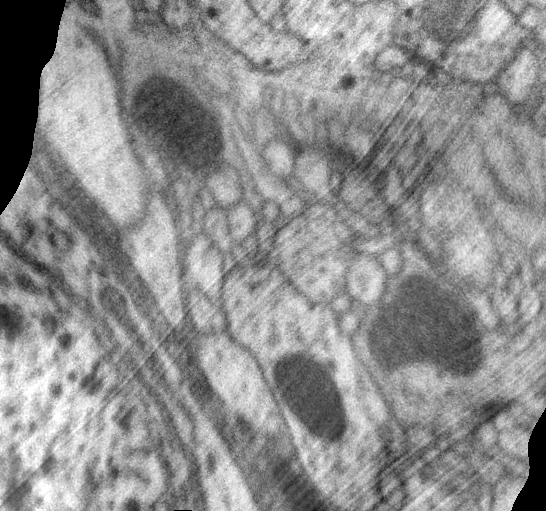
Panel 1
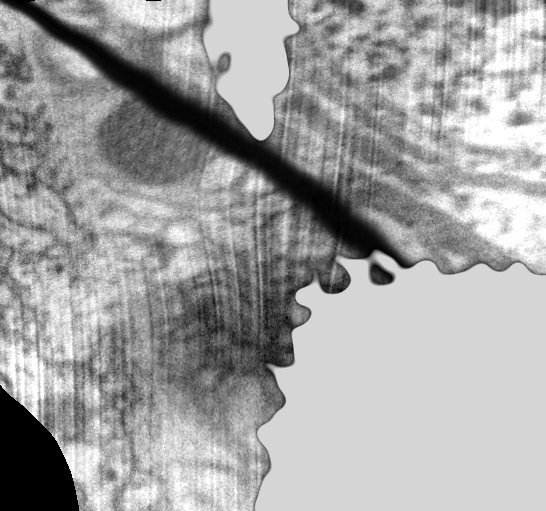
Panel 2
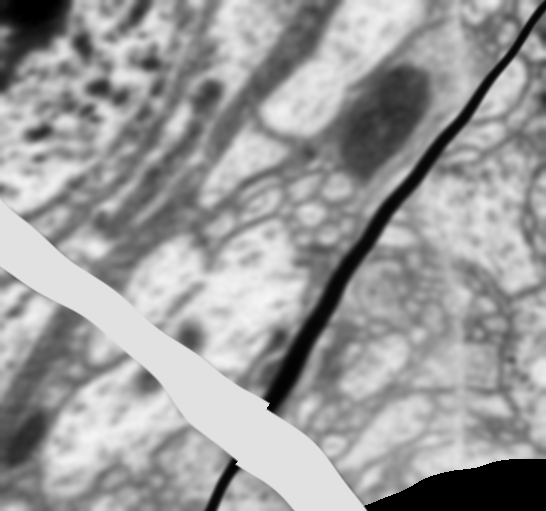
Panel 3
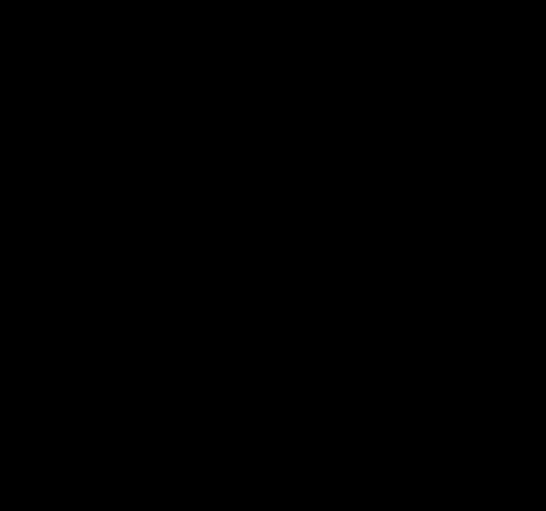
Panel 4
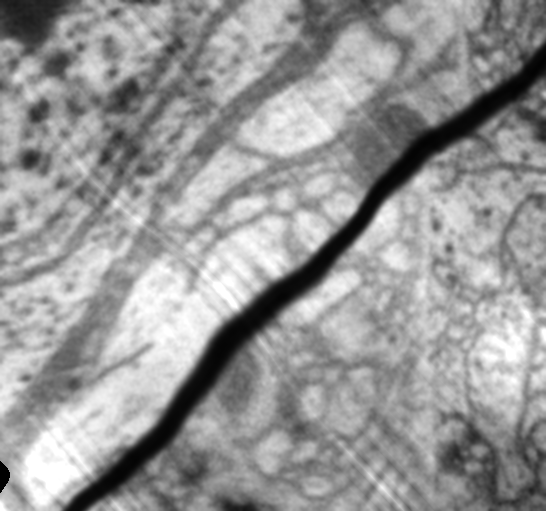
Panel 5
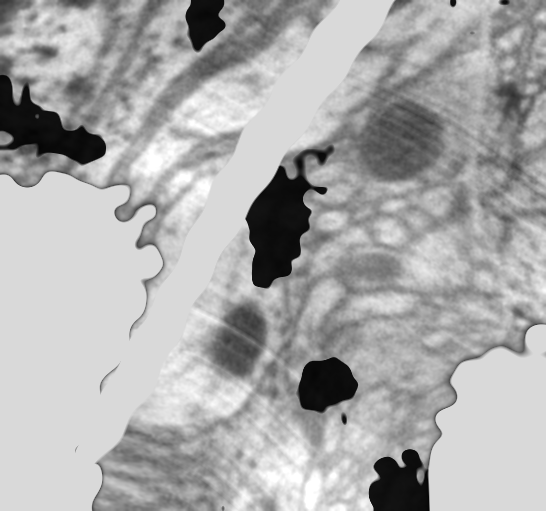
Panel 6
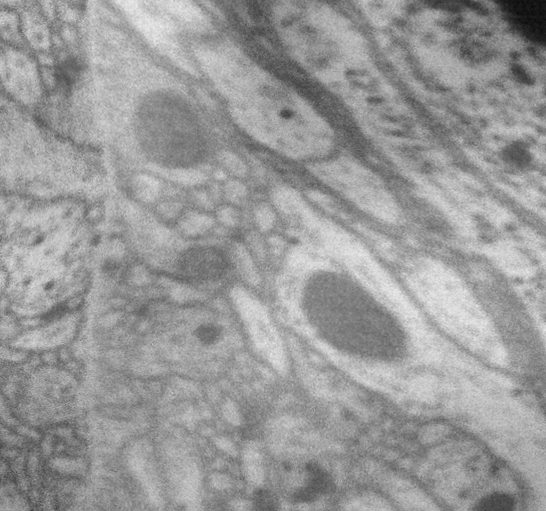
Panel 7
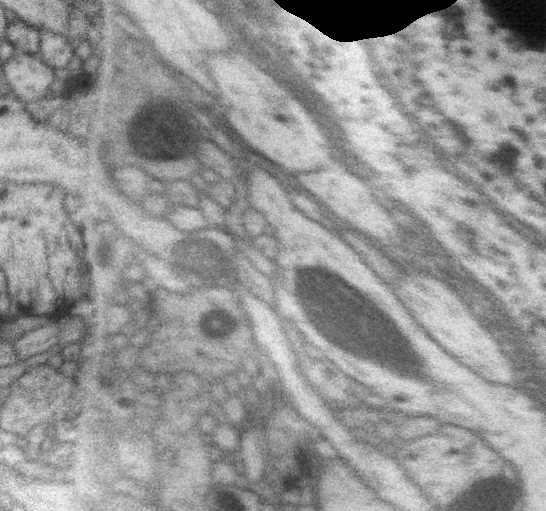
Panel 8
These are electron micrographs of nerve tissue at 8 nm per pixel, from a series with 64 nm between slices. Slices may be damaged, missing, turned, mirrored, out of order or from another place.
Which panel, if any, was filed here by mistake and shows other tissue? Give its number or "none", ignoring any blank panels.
none

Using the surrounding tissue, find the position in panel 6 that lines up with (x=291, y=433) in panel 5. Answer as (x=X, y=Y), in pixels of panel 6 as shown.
(x=321, y=469)

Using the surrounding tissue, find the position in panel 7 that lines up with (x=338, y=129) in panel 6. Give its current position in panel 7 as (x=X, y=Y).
(x=230, y=116)

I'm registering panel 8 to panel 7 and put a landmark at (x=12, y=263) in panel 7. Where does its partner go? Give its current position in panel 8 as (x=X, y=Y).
(x=6, y=249)

